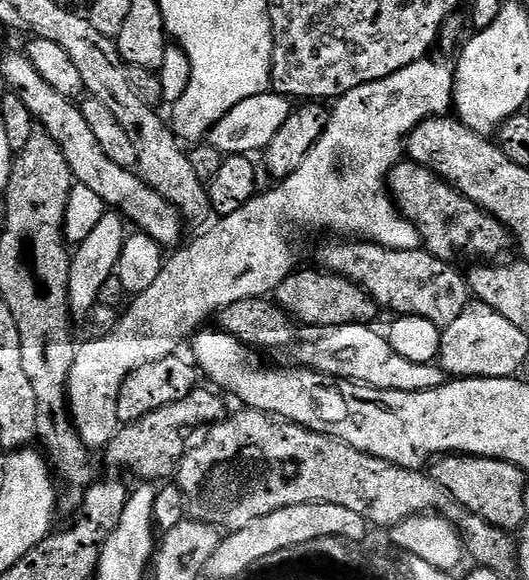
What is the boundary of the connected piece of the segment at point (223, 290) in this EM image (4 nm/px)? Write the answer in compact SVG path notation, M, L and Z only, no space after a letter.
M424 60L414 62L405 68L401 68L395 74L391 74L388 78L381 80L373 80L366 82L361 88L353 88L353 92L343 95L330 107L331 119L327 125L327 131L321 136L321 140L317 140L317 144L313 148L313 152L309 152L309 156L305 156L305 161L301 164L301 168L297 168L297 172L293 172L293 176L282 179L272 190L256 193L255 197L250 198L245 205L237 208L237 212L222 215L218 219L219 223L212 228L208 234L203 234L200 238L195 238L191 243L180 245L174 251L175 254L164 261L161 268L161 274L149 288L146 288L140 294L134 295L131 307L128 305L122 311L117 328L113 328L111 334L106 334L100 338L91 338L87 343L80 345L75 351L75 359L73 360L73 368L69 372L69 384L67 385L67 402L71 407L71 418L75 421L77 432L81 436L81 440L92 452L102 451L113 440L113 436L119 431L120 420L117 416L117 402L121 396L121 384L125 384L128 376L137 368L141 368L141 364L151 364L153 360L165 360L172 357L176 353L175 350L183 341L186 343L204 325L203 322L207 317L218 315L220 310L225 309L229 304L237 304L237 300L245 300L246 298L266 298L274 295L275 289L281 284L281 280L285 280L285 276L289 276L292 270L296 269L295 250L291 247L291 237L298 230L328 230L331 236L346 236L348 239L359 239L364 242L376 242L381 244L386 250L417 250L422 247L423 236L419 233L419 229L414 226L411 221L403 214L400 214L395 203L391 201L391 192L387 188L387 177L391 174L392 166L401 161L405 154L405 139L413 132L413 128L417 128L417 124L421 124L427 118L438 118L446 115L453 106L453 95L455 92L455 66L447 62L431 62L432 60Z

